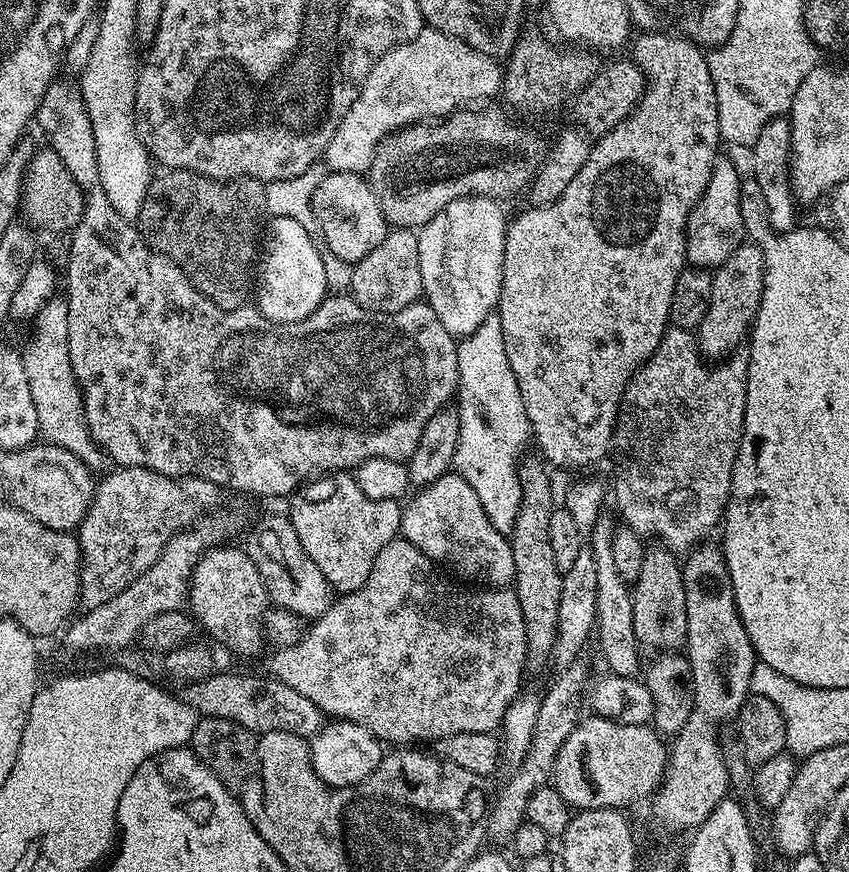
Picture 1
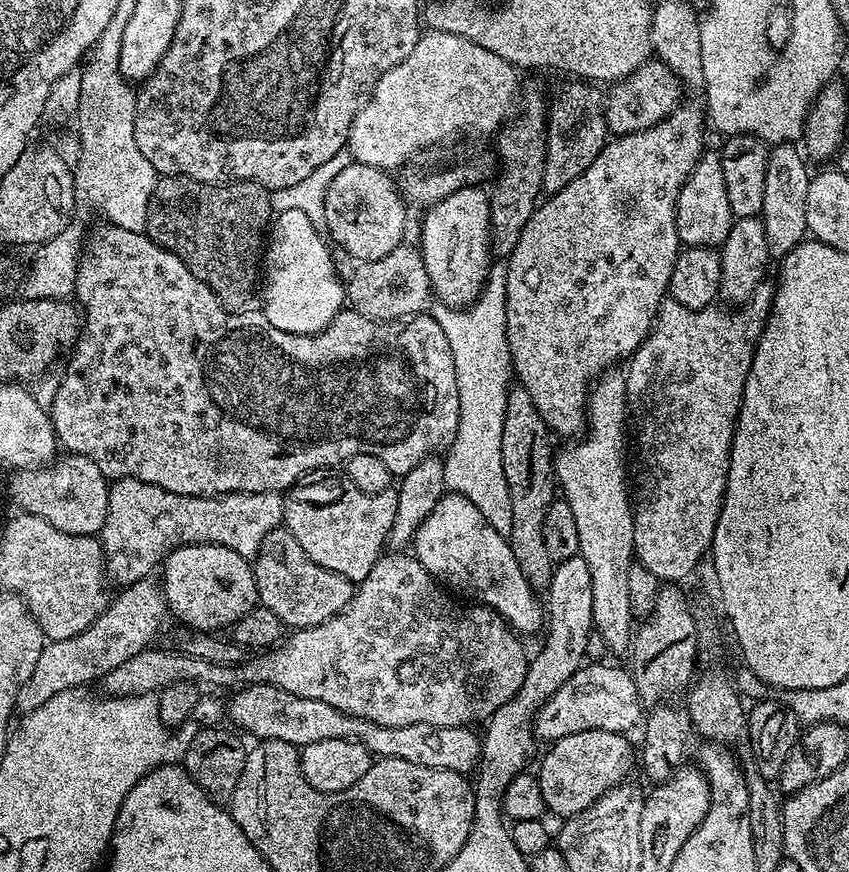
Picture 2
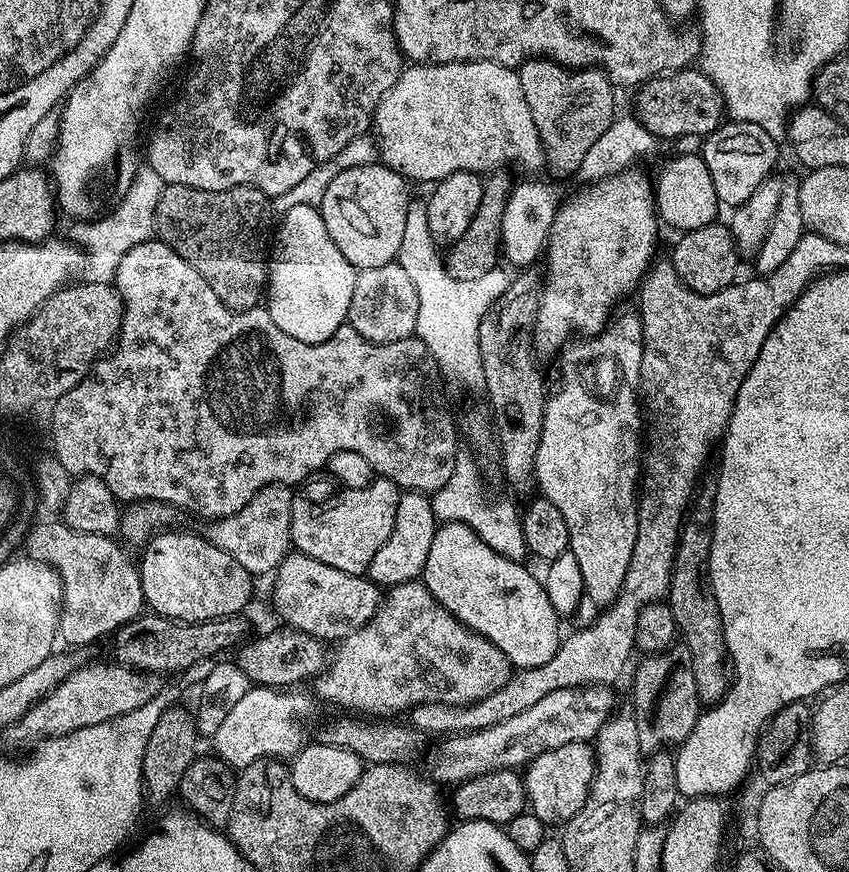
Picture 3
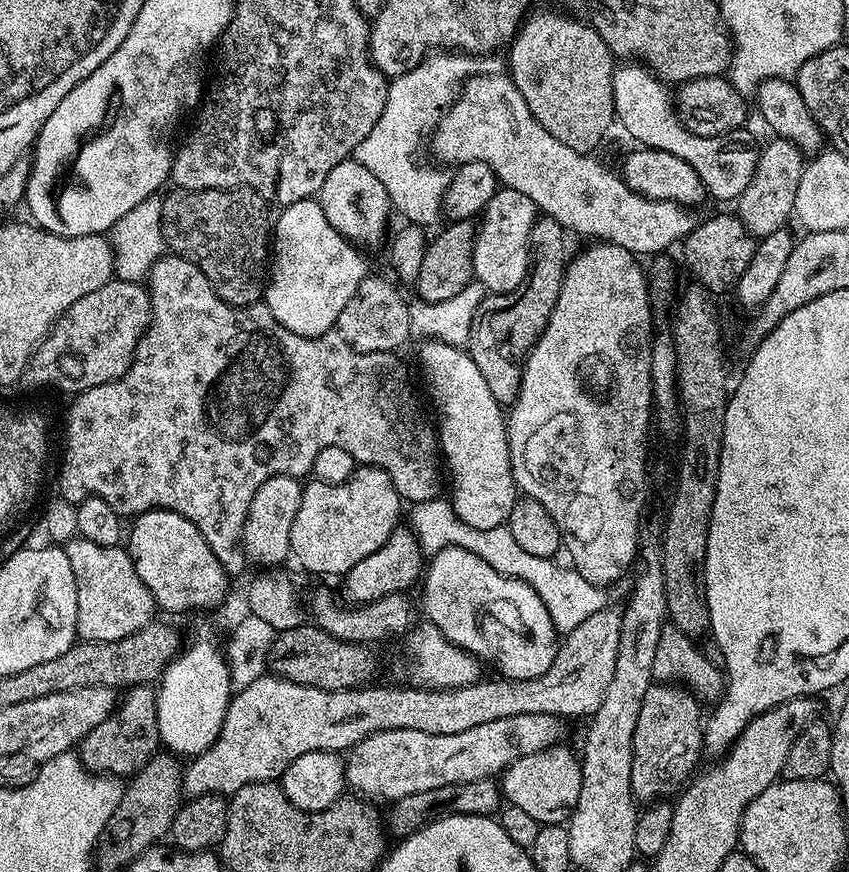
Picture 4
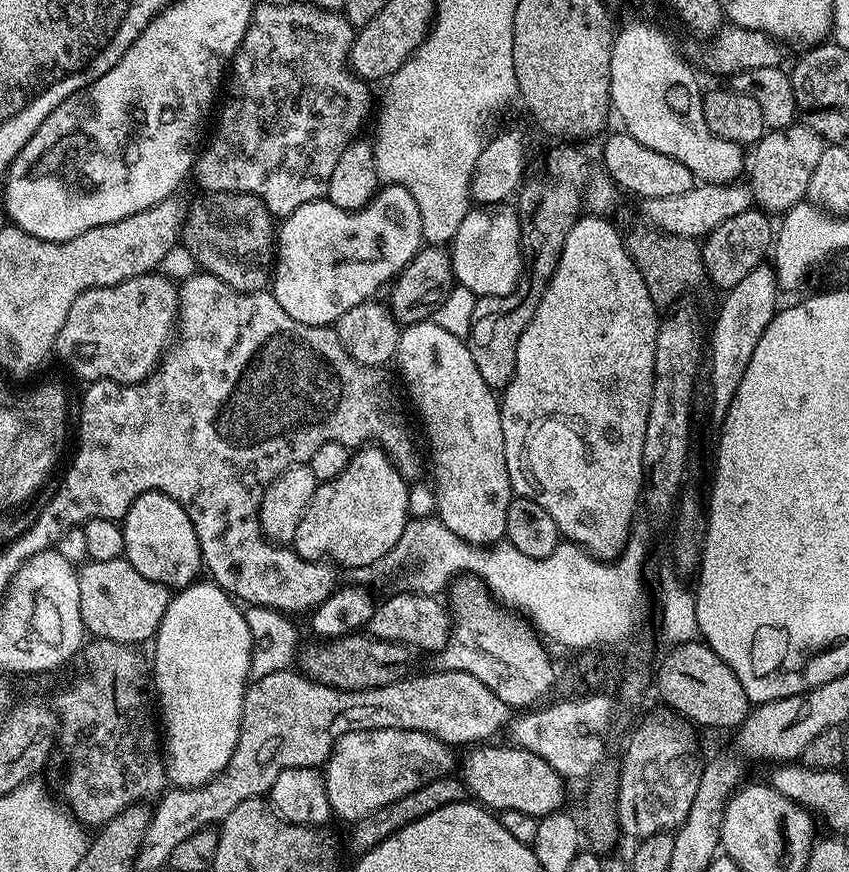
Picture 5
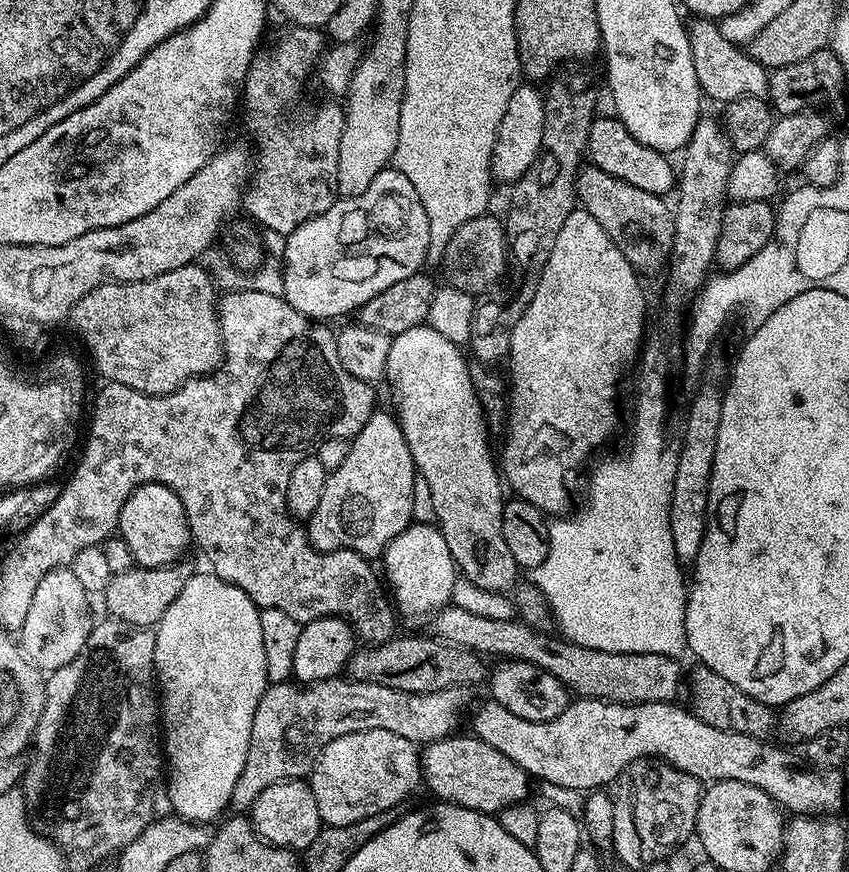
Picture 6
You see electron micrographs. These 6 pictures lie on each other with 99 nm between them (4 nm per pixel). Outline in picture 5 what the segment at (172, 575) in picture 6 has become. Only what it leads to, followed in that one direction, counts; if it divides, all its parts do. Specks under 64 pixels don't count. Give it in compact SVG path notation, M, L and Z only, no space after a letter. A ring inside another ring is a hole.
M126 558L110 562L89 559L78 575L82 618L85 629L93 637L133 646L140 646L143 640L151 641L155 637L170 599L170 589L165 584L142 578Z

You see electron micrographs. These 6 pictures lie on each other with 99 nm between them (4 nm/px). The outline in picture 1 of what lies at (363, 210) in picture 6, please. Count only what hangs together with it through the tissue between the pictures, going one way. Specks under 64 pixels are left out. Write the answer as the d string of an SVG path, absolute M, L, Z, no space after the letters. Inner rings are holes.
M271 217L266 224L266 251L254 288L255 307L266 318L283 324L298 322L314 314L330 292L325 269L322 254L318 254L302 222L296 222L292 217Z

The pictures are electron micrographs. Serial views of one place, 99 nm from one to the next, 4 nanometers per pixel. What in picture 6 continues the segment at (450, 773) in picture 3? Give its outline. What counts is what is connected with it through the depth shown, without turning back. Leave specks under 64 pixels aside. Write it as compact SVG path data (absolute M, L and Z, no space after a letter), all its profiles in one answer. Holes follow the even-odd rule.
M362 730L342 734L334 738L320 751L312 766L310 783L314 802L318 802L318 814L327 826L350 826L362 818L370 818L379 812L393 811L421 783L420 774L421 749L411 744L402 734L390 734L390 730Z

